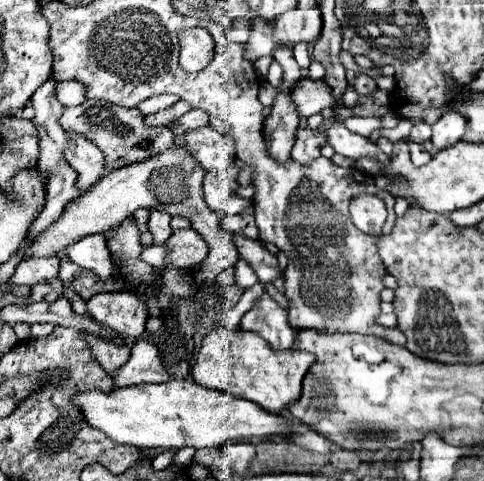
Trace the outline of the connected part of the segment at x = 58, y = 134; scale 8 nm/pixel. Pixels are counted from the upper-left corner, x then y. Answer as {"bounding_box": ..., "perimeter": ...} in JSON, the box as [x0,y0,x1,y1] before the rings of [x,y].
{"bounding_box":[24,77,78,247],"perimeter":[[[50,77],[48,83],[42,83],[42,85],[36,89],[36,93],[32,95],[30,103],[32,103],[34,109],[36,109],[34,123],[38,125],[38,131],[40,131],[40,149],[42,149],[42,151],[40,151],[40,159],[38,159],[38,173],[44,177],[44,191],[46,191],[46,195],[44,195],[44,205],[42,205],[40,213],[36,213],[34,221],[32,221],[30,227],[28,227],[28,233],[26,233],[26,237],[24,237],[24,247],[32,245],[34,239],[38,239],[38,235],[40,235],[42,231],[46,231],[46,229],[62,215],[64,207],[66,207],[70,201],[74,201],[76,195],[78,195],[78,189],[76,189],[76,171],[72,171],[72,167],[70,167],[68,161],[64,159],[64,151],[68,149],[70,139],[68,139],[66,131],[64,131],[64,129],[60,127],[60,123],[58,123],[58,117],[60,117],[64,105],[56,99],[56,81],[54,81],[54,77]]]}

